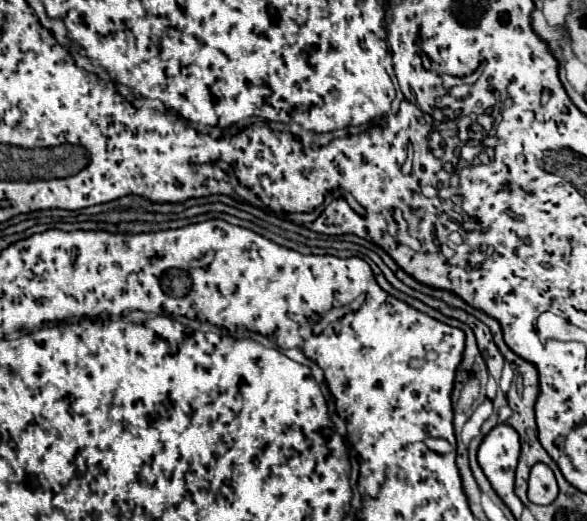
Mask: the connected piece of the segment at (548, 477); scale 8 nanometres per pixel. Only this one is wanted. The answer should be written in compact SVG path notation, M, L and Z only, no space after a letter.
M537 463L529 475L529 501L537 505L553 503L559 493L557 479L545 463Z

